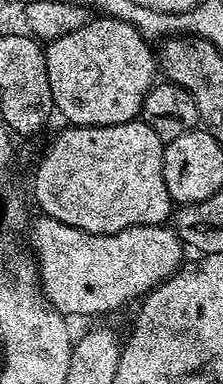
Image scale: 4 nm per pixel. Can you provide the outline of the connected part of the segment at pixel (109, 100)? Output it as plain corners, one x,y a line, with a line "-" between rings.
97,17
79,29
52,40
44,48
47,77
51,85
54,108
70,124
78,127
106,127
116,123
132,123
142,114
142,107
155,84
155,51
148,47
146,36
124,19

